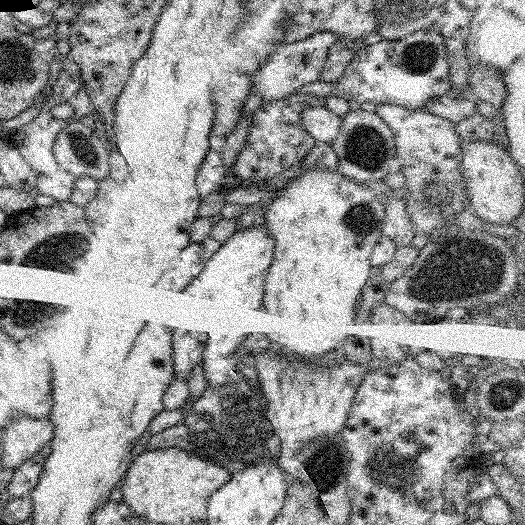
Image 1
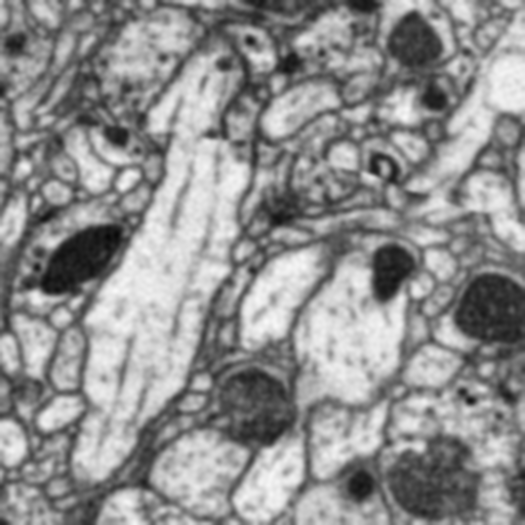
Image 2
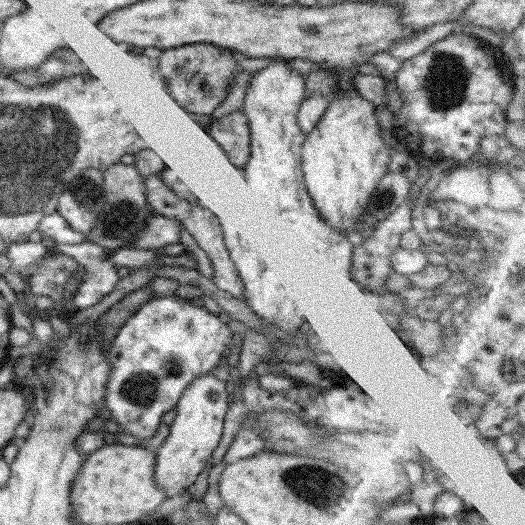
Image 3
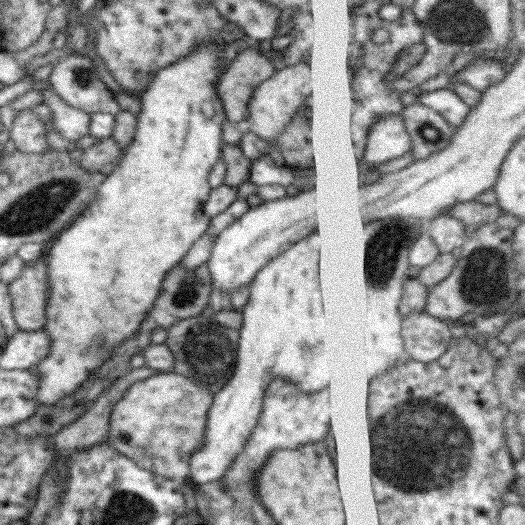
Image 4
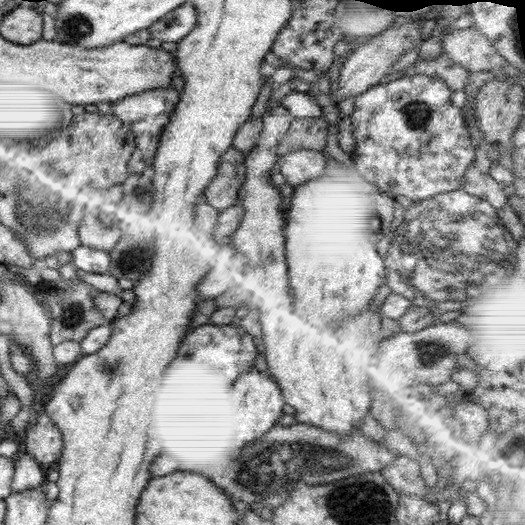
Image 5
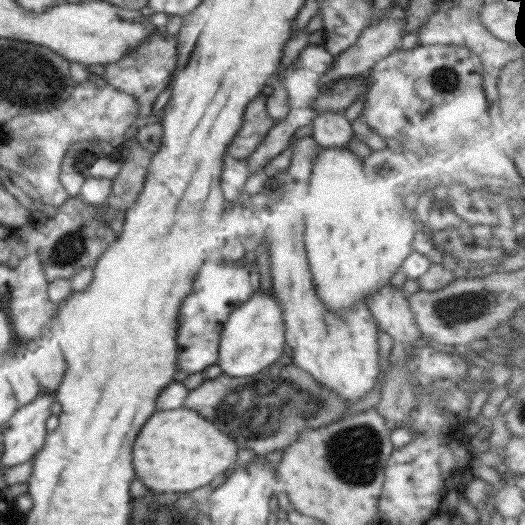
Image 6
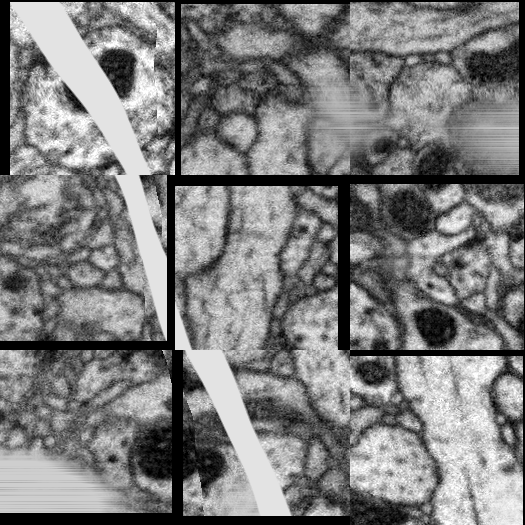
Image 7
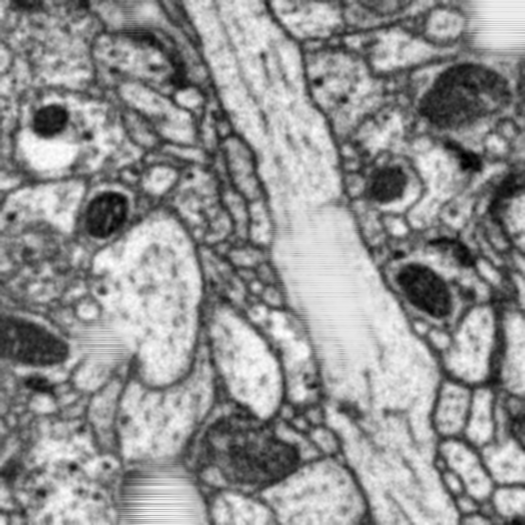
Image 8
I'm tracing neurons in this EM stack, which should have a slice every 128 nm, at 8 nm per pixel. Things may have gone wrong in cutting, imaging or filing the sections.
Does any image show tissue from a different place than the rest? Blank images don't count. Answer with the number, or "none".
none

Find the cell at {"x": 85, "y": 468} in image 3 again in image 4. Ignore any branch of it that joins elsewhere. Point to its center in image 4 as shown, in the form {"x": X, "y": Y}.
{"x": 163, "y": 420}

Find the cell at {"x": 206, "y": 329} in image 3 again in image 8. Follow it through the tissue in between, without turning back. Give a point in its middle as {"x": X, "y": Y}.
{"x": 285, "y": 332}

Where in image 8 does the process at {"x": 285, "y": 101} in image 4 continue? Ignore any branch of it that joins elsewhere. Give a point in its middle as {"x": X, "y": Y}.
{"x": 174, "y": 125}

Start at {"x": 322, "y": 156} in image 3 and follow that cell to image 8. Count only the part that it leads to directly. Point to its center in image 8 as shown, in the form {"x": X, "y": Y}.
{"x": 150, "y": 284}

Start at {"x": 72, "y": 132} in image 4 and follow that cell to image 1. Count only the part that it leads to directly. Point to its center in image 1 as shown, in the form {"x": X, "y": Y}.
{"x": 34, "y": 141}

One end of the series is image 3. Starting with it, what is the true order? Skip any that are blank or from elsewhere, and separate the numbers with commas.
3, 7, 5, 6, 8, 1, 2, 4

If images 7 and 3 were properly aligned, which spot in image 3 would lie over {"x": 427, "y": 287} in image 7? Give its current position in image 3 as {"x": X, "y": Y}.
{"x": 95, "y": 294}

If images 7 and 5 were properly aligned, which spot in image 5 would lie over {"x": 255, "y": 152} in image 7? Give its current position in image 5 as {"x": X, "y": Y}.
{"x": 278, "y": 182}

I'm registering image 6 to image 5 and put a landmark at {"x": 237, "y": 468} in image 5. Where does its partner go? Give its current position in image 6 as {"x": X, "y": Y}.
{"x": 234, "y": 406}

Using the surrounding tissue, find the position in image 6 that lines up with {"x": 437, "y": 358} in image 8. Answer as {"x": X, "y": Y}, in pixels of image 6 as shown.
{"x": 58, "y": 316}

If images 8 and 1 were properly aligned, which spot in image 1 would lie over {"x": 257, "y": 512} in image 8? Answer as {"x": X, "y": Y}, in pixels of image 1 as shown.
{"x": 224, "y": 497}

